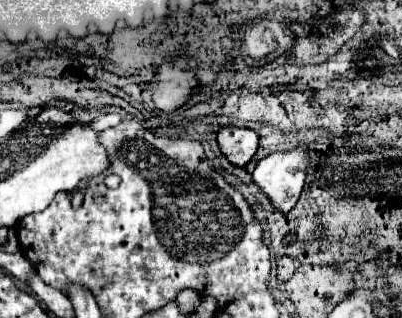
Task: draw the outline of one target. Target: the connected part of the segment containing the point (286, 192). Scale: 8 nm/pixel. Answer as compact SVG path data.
M300 144L284 152L272 152L262 158L252 174L252 180L276 204L278 210L288 212L304 188L310 166L308 146Z

